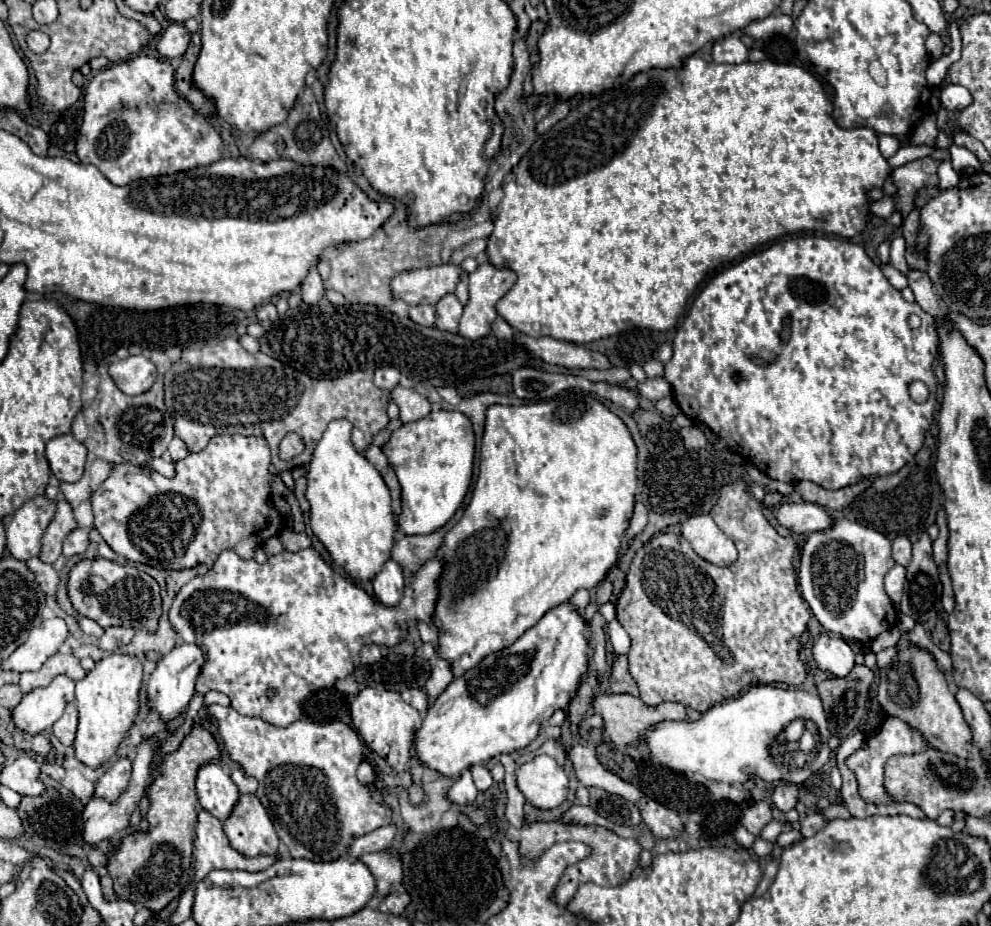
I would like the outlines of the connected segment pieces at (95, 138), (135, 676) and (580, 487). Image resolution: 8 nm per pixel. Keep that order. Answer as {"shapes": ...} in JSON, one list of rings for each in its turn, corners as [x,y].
{"shapes":[[[[135,55],[129,61],[115,63],[99,71],[87,85],[85,117],[77,139],[77,157],[81,163],[95,165],[113,185],[129,185],[131,181],[173,175],[195,167],[207,167],[223,159],[223,141],[209,121],[195,113],[191,105],[175,89],[175,67],[153,55]]],[[[109,655],[87,673],[85,679],[77,681],[77,705],[79,705],[79,727],[73,741],[75,757],[87,767],[101,767],[111,759],[119,743],[129,735],[137,713],[139,713],[139,689],[141,689],[141,663],[129,655]]],[[[567,393],[567,395],[559,395],[559,397],[555,397],[555,399],[551,399],[551,401],[541,401],[541,403],[527,403],[527,405],[517,405],[517,407],[513,407],[513,405],[491,405],[489,409],[487,409],[487,415],[489,415],[489,419],[485,421],[485,435],[483,435],[483,445],[481,445],[481,465],[479,465],[479,477],[477,477],[477,483],[475,483],[475,487],[473,487],[473,497],[471,497],[471,503],[467,505],[467,509],[465,509],[465,513],[463,513],[463,517],[461,517],[461,521],[453,527],[453,529],[449,529],[445,535],[443,535],[443,545],[441,545],[441,563],[445,565],[443,567],[443,573],[441,573],[441,577],[439,577],[439,581],[437,581],[437,601],[435,601],[435,611],[433,611],[433,625],[437,627],[437,631],[439,631],[439,643],[437,643],[437,655],[441,657],[441,659],[445,659],[445,661],[449,661],[449,665],[451,665],[451,671],[453,671],[453,677],[461,677],[467,669],[473,669],[473,667],[477,667],[489,653],[497,653],[497,651],[501,651],[501,649],[505,649],[505,647],[509,647],[509,645],[513,645],[527,629],[531,629],[553,605],[561,605],[561,603],[565,603],[565,601],[569,601],[571,597],[573,597],[573,593],[577,591],[577,589],[593,589],[593,587],[597,587],[603,579],[605,579],[605,575],[607,575],[607,571],[617,563],[617,557],[619,557],[619,547],[621,547],[621,537],[625,535],[625,529],[629,527],[629,517],[633,515],[633,503],[635,503],[635,489],[637,489],[637,447],[635,447],[635,443],[633,443],[633,439],[631,439],[631,435],[629,435],[629,431],[627,431],[627,427],[623,425],[623,421],[615,415],[615,413],[611,413],[605,405],[601,405],[599,401],[595,401],[591,395],[585,395],[585,393]]]]}

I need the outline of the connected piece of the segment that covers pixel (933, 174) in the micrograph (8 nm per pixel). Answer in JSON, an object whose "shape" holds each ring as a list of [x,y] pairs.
{"shape":[[[925,157],[925,159],[911,161],[911,163],[893,171],[893,181],[897,185],[895,203],[897,203],[897,211],[903,217],[907,217],[909,211],[913,209],[913,199],[915,199],[919,189],[939,185],[937,167],[939,167],[939,161]]]}

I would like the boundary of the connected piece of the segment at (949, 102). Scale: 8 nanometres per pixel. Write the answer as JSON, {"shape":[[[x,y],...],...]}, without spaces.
{"shape":[[[947,85],[941,89],[941,105],[951,113],[965,109],[969,101],[973,101],[971,93],[961,85]]]}

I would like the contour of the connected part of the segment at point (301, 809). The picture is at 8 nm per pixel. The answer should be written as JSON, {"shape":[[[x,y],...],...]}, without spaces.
{"shape":[[[209,705],[209,713],[217,719],[219,737],[229,757],[251,777],[259,781],[257,797],[267,809],[279,839],[289,847],[293,857],[311,861],[333,861],[343,857],[347,847],[357,835],[367,835],[379,827],[391,823],[391,809],[375,803],[371,793],[357,781],[357,767],[363,761],[363,747],[357,733],[343,721],[313,723],[295,721],[285,729],[279,729],[259,717],[245,717],[233,707]]]}

